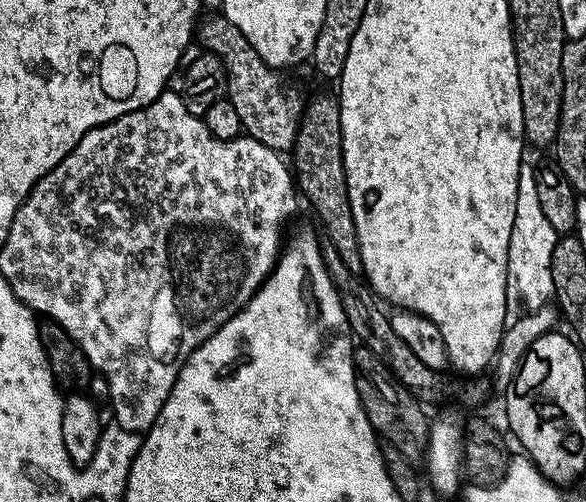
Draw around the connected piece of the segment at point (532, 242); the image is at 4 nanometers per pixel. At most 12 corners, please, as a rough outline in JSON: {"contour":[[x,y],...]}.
{"contour":[[522,165],[507,248],[505,325],[551,302],[559,235]]}

